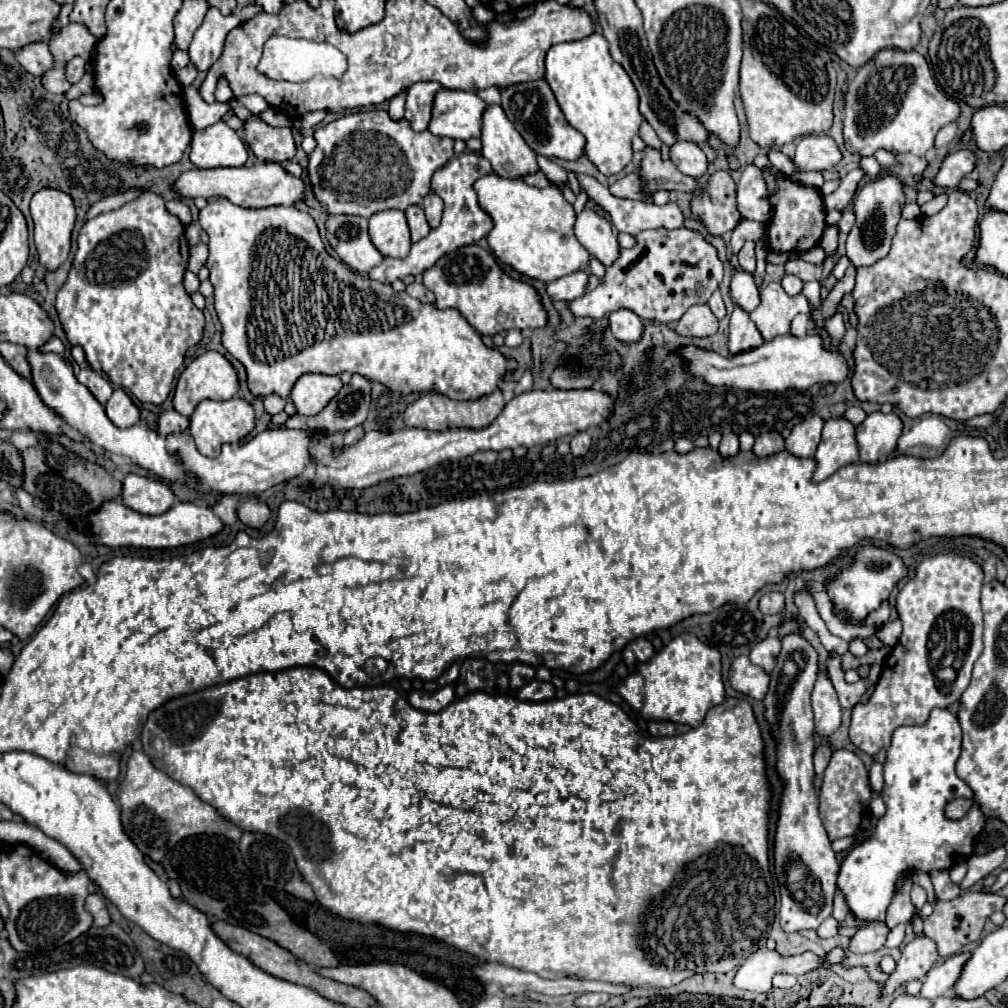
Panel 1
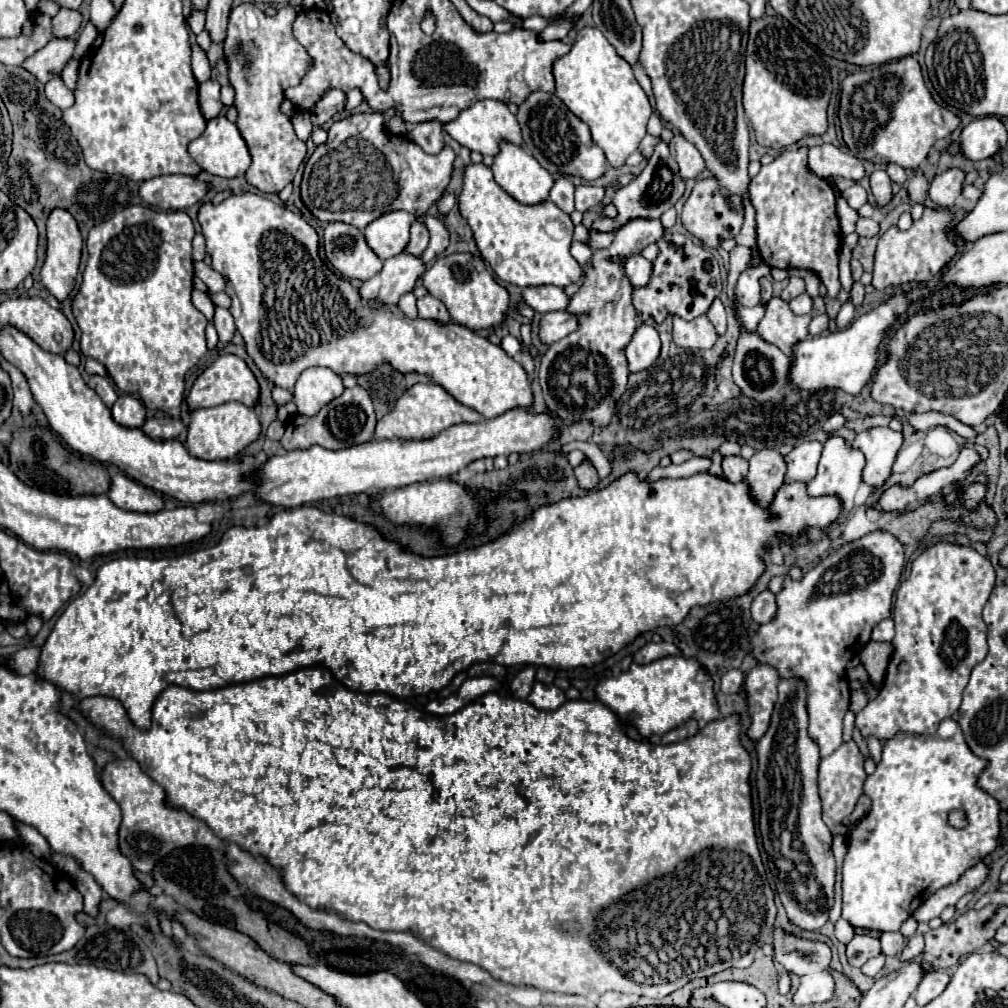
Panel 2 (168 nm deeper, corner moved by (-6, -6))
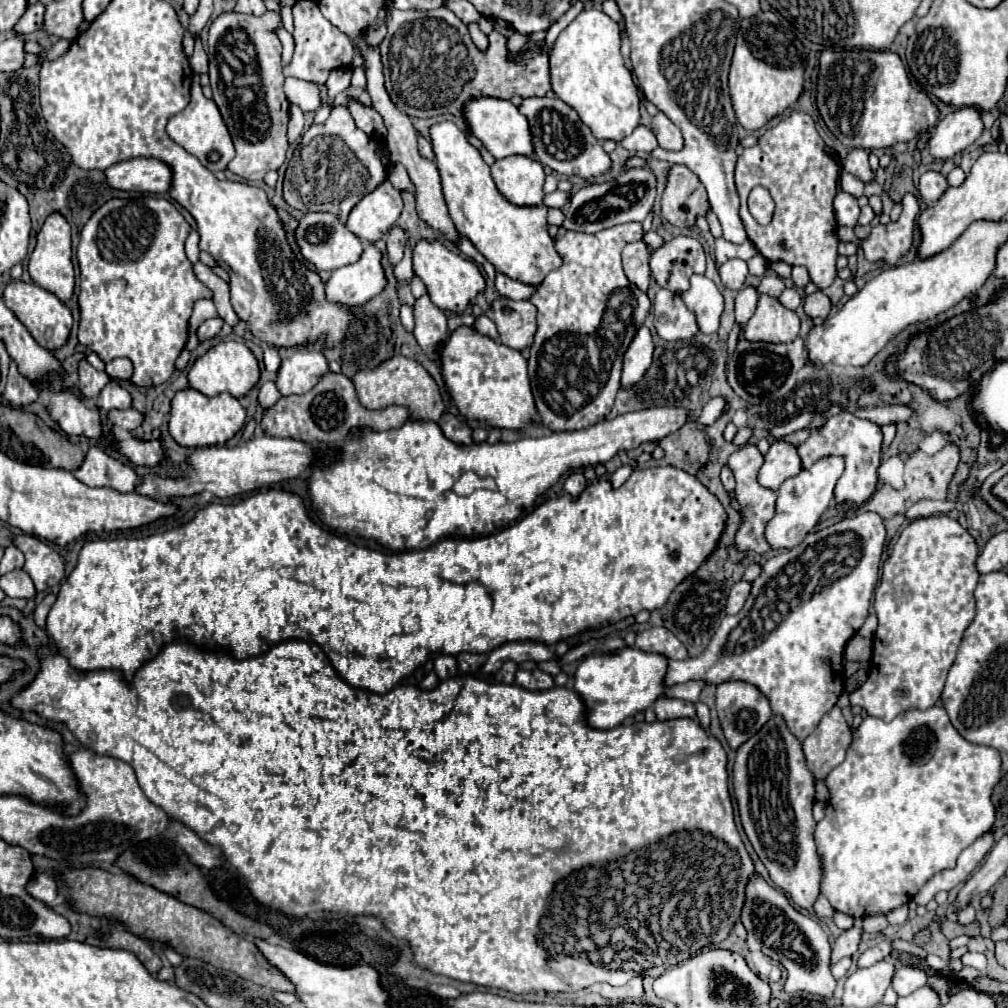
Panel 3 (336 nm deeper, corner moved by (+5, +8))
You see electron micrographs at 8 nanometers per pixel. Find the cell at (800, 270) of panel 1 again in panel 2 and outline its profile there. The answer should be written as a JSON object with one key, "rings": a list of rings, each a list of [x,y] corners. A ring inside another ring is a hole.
{"rings":[[[792,276],[792,278],[790,278],[790,282],[788,282],[788,286],[782,290],[780,298],[782,298],[784,302],[790,302],[792,298],[800,296],[802,292],[804,292],[804,280],[802,280],[802,278],[796,278],[796,276]]]}

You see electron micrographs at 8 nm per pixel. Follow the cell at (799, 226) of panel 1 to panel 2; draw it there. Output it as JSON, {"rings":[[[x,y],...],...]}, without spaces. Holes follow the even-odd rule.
{"rings":[[[808,146],[784,150],[774,162],[762,166],[750,180],[748,192],[756,210],[756,248],[764,264],[770,268],[810,270],[824,282],[828,296],[836,298],[840,292],[838,250],[842,240],[836,216],[836,194],[830,182],[808,168]]]}

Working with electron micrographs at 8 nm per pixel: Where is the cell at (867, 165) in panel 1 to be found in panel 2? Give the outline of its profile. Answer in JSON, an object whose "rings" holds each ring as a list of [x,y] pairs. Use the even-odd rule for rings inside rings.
{"rings":[[[874,170],[870,174],[870,188],[872,188],[872,194],[874,194],[880,208],[886,206],[892,198],[890,186],[892,186],[892,182],[890,182],[890,178],[888,178],[888,174],[884,170]]]}

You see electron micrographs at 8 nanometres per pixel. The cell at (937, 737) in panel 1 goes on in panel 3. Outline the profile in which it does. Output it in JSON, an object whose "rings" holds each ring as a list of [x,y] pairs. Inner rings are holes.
{"rings":[[[933,706],[929,710],[911,710],[911,712],[899,714],[891,722],[867,716],[861,722],[859,730],[853,734],[853,742],[851,742],[851,746],[847,750],[845,760],[837,768],[833,768],[829,778],[827,778],[827,786],[831,790],[831,798],[827,802],[827,808],[825,808],[825,818],[821,822],[817,822],[817,828],[815,828],[817,850],[825,858],[821,892],[825,894],[829,904],[837,912],[845,912],[845,914],[849,914],[853,918],[887,914],[887,912],[907,904],[933,874],[941,872],[941,870],[947,870],[947,868],[953,868],[955,862],[957,862],[957,856],[969,844],[973,844],[979,836],[983,836],[983,834],[987,834],[991,830],[991,826],[995,822],[995,806],[991,802],[991,792],[993,792],[993,786],[999,782],[999,778],[1001,778],[1001,758],[999,758],[999,752],[995,748],[989,748],[989,746],[979,746],[979,744],[967,742],[953,728],[953,724],[949,722],[947,712],[941,706]]]}

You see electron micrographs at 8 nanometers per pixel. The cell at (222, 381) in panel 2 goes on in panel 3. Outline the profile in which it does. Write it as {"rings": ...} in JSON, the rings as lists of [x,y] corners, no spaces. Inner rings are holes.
{"rings":[[[227,340],[227,342],[215,344],[201,358],[197,358],[193,362],[187,378],[189,378],[189,388],[199,390],[205,396],[229,392],[235,398],[241,398],[259,382],[259,364],[245,344],[235,342],[235,340]]]}

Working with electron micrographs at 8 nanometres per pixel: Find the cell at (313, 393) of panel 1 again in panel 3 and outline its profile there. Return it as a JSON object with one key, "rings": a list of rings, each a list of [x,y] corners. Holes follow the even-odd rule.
{"rings":[[[295,352],[281,362],[277,388],[283,396],[307,394],[329,372],[323,352]]]}

